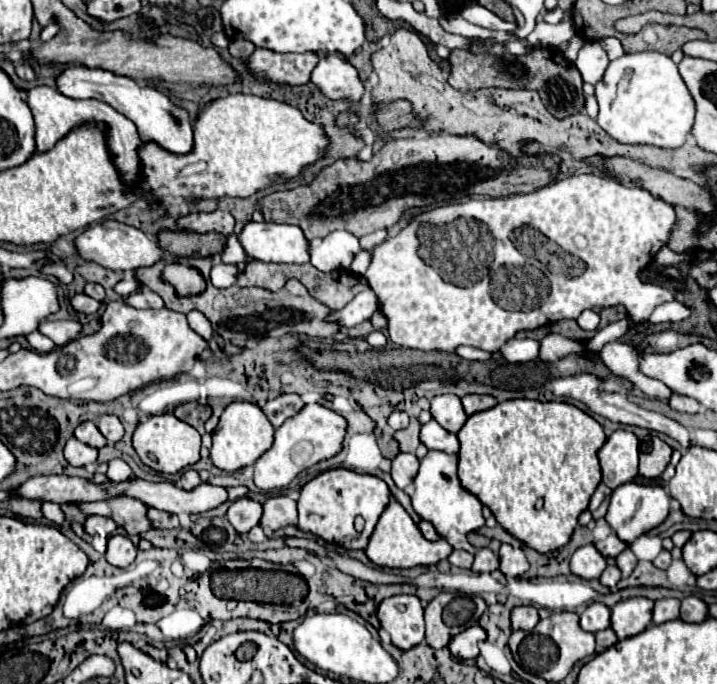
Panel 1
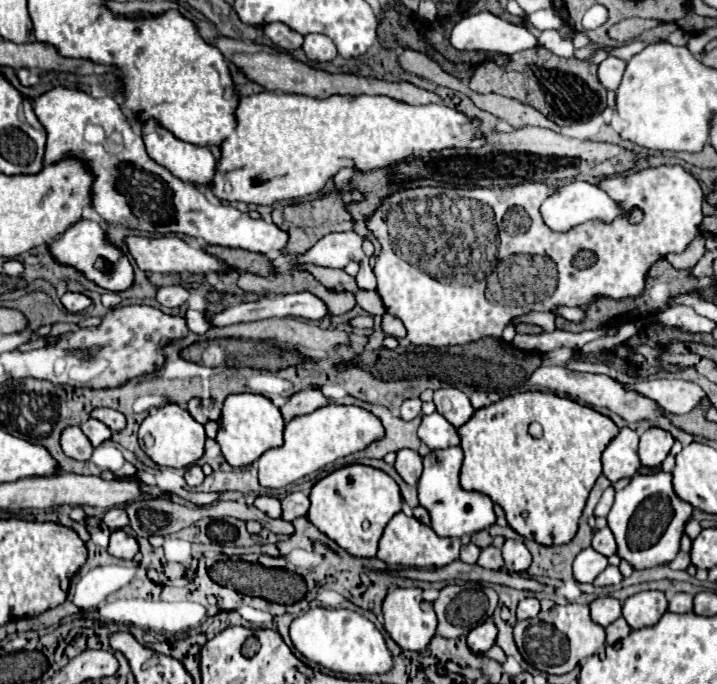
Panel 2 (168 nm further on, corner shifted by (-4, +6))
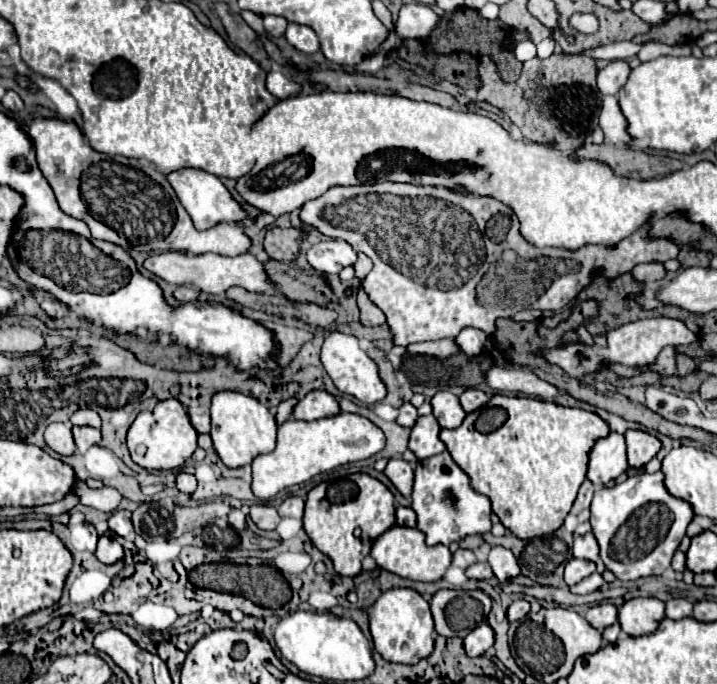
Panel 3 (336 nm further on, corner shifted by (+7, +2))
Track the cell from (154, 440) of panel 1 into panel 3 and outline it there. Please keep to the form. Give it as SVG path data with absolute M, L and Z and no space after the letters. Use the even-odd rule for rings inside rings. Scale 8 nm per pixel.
M163 400L151 412L141 412L127 432L127 448L135 464L147 470L181 468L197 448L197 430L191 426L185 406L179 400Z

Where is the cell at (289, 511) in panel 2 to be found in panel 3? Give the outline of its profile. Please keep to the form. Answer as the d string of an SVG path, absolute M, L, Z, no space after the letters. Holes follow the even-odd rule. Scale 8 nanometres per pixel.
M289 496L277 506L279 516L291 516L291 518L301 518L303 516L303 500L299 496Z

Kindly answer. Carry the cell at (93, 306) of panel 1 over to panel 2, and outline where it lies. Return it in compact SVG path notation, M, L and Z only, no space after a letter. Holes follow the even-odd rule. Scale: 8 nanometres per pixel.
M66 292L60 298L60 302L68 312L82 312L90 306L90 298L86 298L84 294L74 294L74 292Z

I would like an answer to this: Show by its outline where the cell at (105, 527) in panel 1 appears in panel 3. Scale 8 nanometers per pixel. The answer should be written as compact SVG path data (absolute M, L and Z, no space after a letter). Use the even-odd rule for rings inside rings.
M115 510L111 512L107 526L111 532L119 534L119 536L129 536L133 532L133 524L131 524L131 512L127 510Z

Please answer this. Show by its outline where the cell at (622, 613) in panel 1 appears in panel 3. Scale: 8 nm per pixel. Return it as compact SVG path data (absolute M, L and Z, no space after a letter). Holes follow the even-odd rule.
M631 598L619 608L621 630L629 636L645 636L657 630L665 604L657 598Z

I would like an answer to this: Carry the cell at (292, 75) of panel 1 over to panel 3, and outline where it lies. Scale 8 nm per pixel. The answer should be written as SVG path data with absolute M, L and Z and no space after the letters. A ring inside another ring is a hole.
M265 16L263 24L265 24L265 32L271 34L273 38L281 38L287 28L287 20L281 16Z

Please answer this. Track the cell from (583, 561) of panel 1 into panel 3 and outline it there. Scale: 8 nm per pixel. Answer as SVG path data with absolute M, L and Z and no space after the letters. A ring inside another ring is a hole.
M571 558L565 566L565 582L569 586L581 582L583 578L587 578L589 574L595 572L595 564L589 560L579 560L579 558Z

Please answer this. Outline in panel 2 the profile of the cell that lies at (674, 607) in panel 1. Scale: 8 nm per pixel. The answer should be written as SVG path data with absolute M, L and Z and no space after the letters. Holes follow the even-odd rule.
M670 594L668 602L670 602L668 610L676 612L676 614L686 614L686 612L694 610L694 596L692 594Z

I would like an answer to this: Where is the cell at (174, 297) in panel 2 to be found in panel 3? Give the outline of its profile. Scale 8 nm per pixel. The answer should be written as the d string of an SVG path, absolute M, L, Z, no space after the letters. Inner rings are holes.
M179 286L179 288L173 292L173 296L175 296L181 304L185 304L185 302L197 300L197 298L199 298L199 292L197 292L195 288L189 288L189 286Z

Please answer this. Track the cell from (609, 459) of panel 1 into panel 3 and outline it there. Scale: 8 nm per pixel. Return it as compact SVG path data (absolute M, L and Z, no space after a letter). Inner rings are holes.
M611 432L607 438L599 440L589 454L587 478L595 486L605 486L627 470L625 436Z

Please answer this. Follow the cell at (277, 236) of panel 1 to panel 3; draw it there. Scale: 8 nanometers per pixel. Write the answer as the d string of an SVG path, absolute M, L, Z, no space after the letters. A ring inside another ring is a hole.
M33 116L27 124L27 134L31 136L31 142L37 152L37 164L43 176L47 178L49 186L55 192L59 208L73 216L83 220L91 234L101 240L109 240L123 250L139 250L139 252L165 252L165 250L179 250L179 252L191 252L191 254L205 254L215 252L221 256L239 256L245 254L251 248L251 238L237 226L237 224L215 224L213 228L201 232L195 228L195 224L189 220L189 214L177 200L171 184L165 180L161 172L153 166L141 166L135 158L121 158L121 164L107 154L101 154L91 148L83 132L73 120L59 120L59 118L37 118ZM83 176L89 176L89 188L81 188Z

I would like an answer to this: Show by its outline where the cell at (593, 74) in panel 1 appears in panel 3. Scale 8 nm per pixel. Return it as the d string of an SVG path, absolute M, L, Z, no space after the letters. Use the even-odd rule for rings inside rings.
M623 60L609 62L597 74L597 88L603 94L617 94L619 88L627 82L627 76L629 76L629 64L627 62L623 62Z

